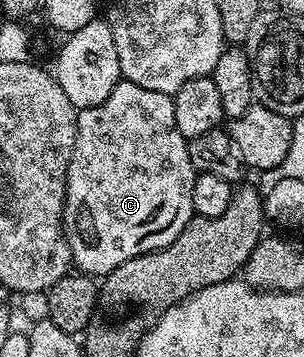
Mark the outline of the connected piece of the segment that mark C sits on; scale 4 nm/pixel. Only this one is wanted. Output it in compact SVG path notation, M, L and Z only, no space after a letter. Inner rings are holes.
M120 81L110 92L102 104L91 106L79 111L76 116L76 139L74 140L74 156L70 156L70 168L66 176L66 196L64 197L64 238L68 241L68 247L72 253L72 265L77 271L93 276L107 276L114 272L126 260L134 260L134 256L149 254L155 250L166 248L186 228L186 224L194 217L192 212L192 193L194 192L194 180L196 169L190 164L190 152L188 151L188 139L178 132L178 124L174 124L174 98L171 94L162 92L150 92L150 88L138 88L133 82Z

